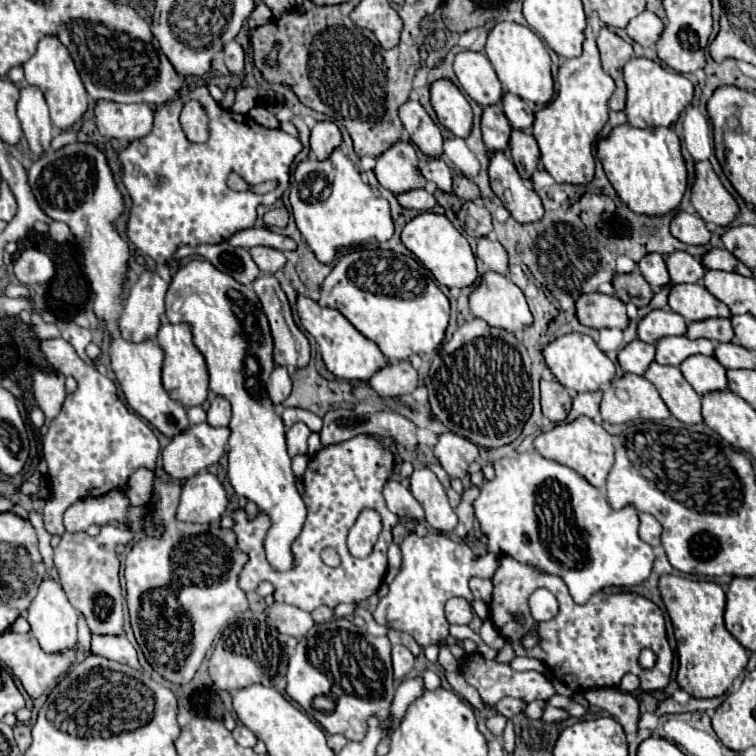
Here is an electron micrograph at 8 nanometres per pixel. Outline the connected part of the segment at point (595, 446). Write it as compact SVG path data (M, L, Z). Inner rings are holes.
M578 417L572 423L560 423L552 431L540 433L534 439L534 445L542 457L558 461L574 469L580 477L584 477L596 489L604 489L606 477L614 465L614 445L612 445L612 435L602 425L596 425L588 417Z

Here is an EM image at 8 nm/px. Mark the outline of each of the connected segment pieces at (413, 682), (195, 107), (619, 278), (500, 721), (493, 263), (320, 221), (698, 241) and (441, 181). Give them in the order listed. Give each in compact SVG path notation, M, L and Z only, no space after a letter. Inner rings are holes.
M414 677L414 679L406 679L400 683L400 687L396 689L396 697L392 701L392 711L390 711L390 719L394 721L392 723L392 729L396 729L408 709L408 705L422 695L422 679L420 677Z
M196 101L186 103L186 107L180 115L180 123L182 123L182 129L188 137L188 141L204 143L208 139L208 119L204 115L204 109Z
M618 273L614 277L614 289L618 299L634 303L636 307L646 307L654 297L652 287L646 283L646 279L640 273Z
M496 713L496 715L486 717L486 719L484 719L484 723L486 723L486 727L488 727L488 731L490 731L492 735L500 737L500 735L504 733L504 727L506 727L506 717L504 717L504 715L500 715L500 713Z
M490 237L478 239L476 255L484 261L484 265L490 271L496 271L496 273L502 273L502 275L508 273L508 253L496 239L490 239Z
M336 149L326 161L308 159L296 167L290 187L290 203L296 227L308 241L316 259L324 265L330 265L336 255L344 255L368 239L388 241L394 233L388 201L372 195L370 187L360 179L354 163L342 149Z
M686 211L676 213L670 225L670 231L678 241L688 245L706 245L710 241L710 231L706 223L700 217L690 215Z
M428 159L420 167L420 171L426 177L426 181L434 181L440 191L446 191L446 193L452 191L452 171L442 159Z

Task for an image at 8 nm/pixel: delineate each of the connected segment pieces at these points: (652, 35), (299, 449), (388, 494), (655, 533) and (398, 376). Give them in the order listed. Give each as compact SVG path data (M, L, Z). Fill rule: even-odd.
M644 11L638 17L634 17L626 27L626 33L642 47L654 47L662 31L664 31L664 23L650 11Z
M296 423L296 425L292 425L292 427L286 431L288 455L290 455L290 457L304 455L306 449L308 449L308 445L306 445L308 437L310 437L310 429L308 429L304 423Z
M390 479L384 487L384 499L388 503L388 509L396 513L402 519L410 519L416 523L424 523L424 509L414 499L410 489L402 487L398 481Z
M638 513L638 517L640 517L640 537L642 537L642 541L646 541L652 547L658 547L660 545L660 533L662 533L660 523L648 513Z
M394 361L370 379L370 387L380 397L408 395L418 387L418 373L410 361Z

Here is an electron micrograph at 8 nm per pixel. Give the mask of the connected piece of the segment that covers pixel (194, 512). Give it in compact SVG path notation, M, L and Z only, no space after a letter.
M200 471L182 485L178 519L190 523L212 523L222 517L226 507L228 497L218 477L210 471Z

